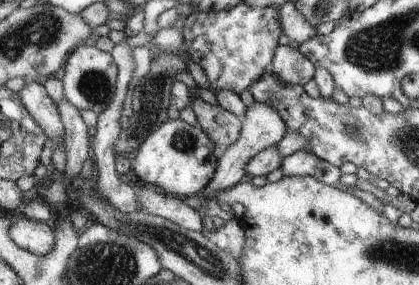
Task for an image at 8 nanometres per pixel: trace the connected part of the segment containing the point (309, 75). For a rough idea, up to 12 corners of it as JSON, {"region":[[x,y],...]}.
{"region":[[287,44],[277,46],[271,70],[277,81],[302,86],[316,67]]}

